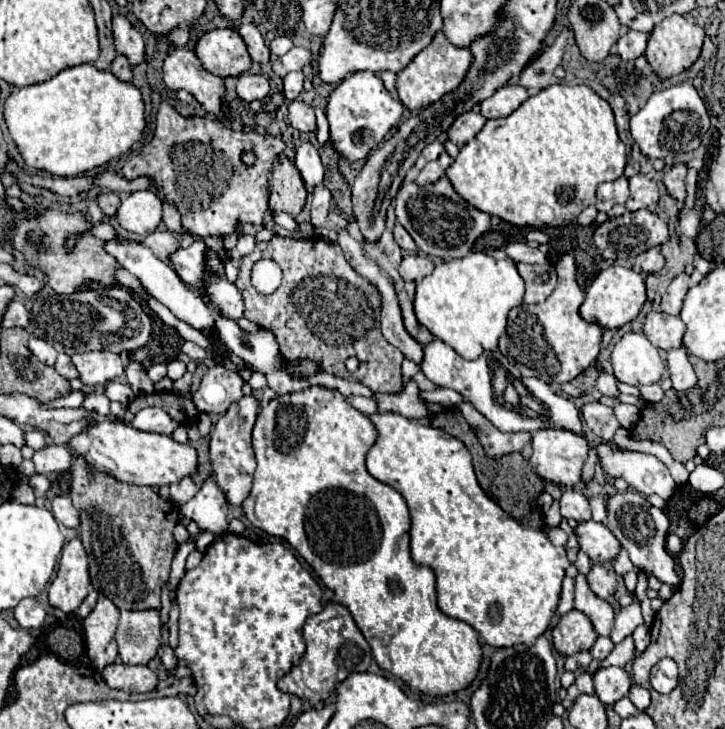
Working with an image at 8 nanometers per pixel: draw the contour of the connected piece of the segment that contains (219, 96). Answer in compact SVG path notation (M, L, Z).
M175 48L167 54L165 58L165 64L163 64L163 80L165 84L171 88L171 90L187 90L195 96L195 100L201 104L201 108L207 112L207 114L213 114L217 120L233 120L231 116L231 108L227 104L227 88L223 84L223 80L219 76L213 76L209 74L201 62L197 60L195 52L193 50L187 50L187 48Z

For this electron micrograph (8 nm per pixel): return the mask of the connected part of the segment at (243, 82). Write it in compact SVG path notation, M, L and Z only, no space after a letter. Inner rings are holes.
M245 72L237 80L237 94L245 102L265 100L267 94L269 94L269 80L265 76L257 76L257 74Z

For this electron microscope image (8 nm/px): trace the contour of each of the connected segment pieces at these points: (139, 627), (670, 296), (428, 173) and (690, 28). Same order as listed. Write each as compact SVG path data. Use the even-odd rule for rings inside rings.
M121 612L115 640L123 664L147 664L161 646L159 612Z
M679 274L667 288L665 296L663 296L663 302L661 302L661 310L667 312L667 314L679 314L681 310L681 304L683 304L683 298L685 294L689 292L691 288L691 280L687 274Z
M443 150L437 160L431 160L431 162L419 172L417 184L419 184L419 186L425 186L425 184L437 182L437 180L445 174L445 170L447 170L451 164L453 164L453 158Z
M673 14L653 28L647 50L645 50L645 58L659 78L671 78L675 74L681 74L683 70L687 70L699 58L703 36L705 36L703 28L697 26L693 20L689 20L681 14Z

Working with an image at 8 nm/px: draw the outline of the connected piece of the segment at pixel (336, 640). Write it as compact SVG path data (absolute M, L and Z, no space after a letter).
M329 602L319 614L313 614L307 618L305 628L305 644L307 650L301 658L301 662L297 666L293 666L279 682L279 690L295 694L299 698L309 698L313 696L313 692L317 688L321 688L321 684L325 682L343 682L347 676L355 674L355 672L365 672L371 664L371 648L367 644L367 640L363 638L361 630L355 626L355 620L351 616L351 612L335 602Z

